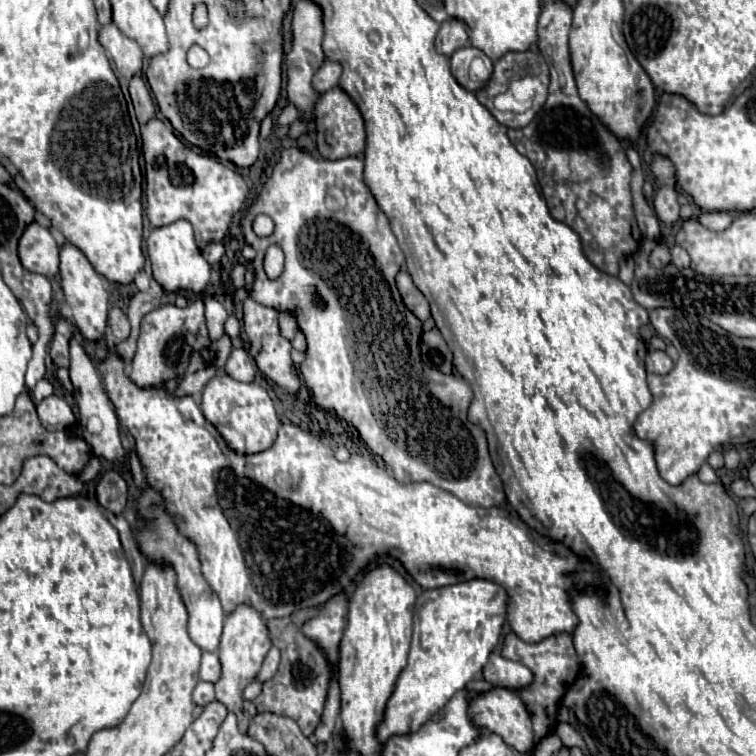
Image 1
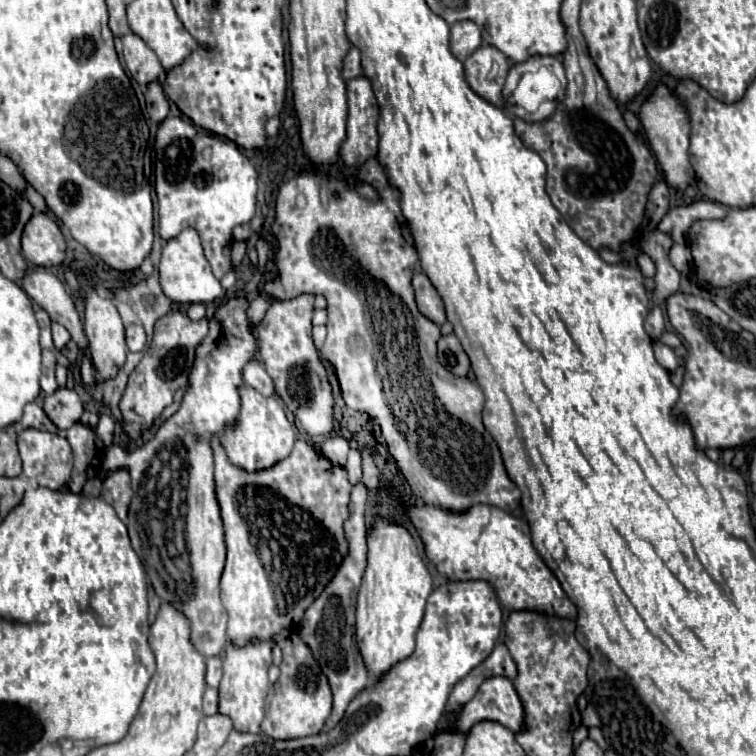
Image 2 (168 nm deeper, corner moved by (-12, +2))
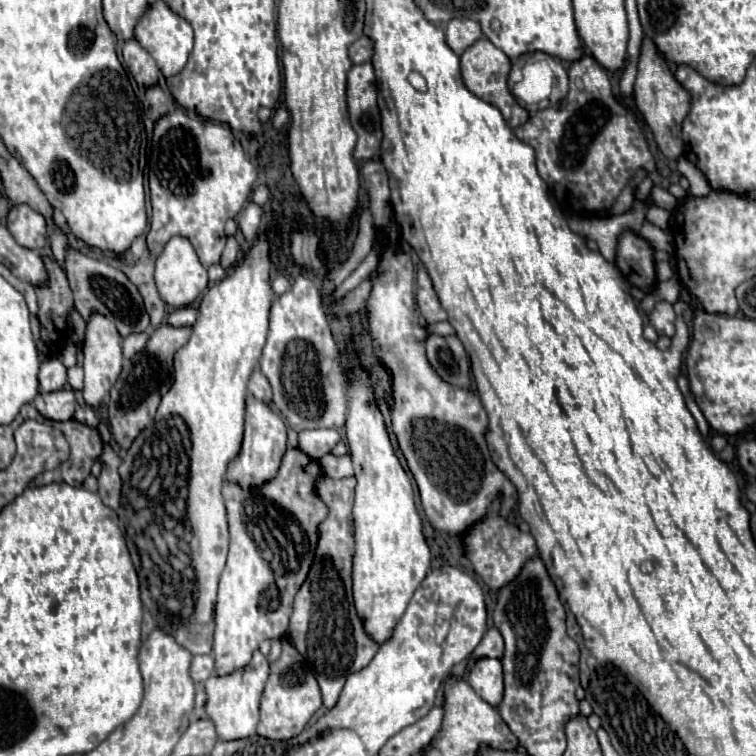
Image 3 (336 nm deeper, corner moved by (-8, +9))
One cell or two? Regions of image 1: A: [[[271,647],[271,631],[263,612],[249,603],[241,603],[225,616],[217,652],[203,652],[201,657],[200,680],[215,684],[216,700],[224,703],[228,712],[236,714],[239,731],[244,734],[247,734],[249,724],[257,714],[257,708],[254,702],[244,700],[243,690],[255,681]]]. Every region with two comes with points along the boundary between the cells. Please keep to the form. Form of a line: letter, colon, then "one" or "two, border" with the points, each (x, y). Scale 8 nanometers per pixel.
A: two, border (217, 652), (221, 674), (216, 683)

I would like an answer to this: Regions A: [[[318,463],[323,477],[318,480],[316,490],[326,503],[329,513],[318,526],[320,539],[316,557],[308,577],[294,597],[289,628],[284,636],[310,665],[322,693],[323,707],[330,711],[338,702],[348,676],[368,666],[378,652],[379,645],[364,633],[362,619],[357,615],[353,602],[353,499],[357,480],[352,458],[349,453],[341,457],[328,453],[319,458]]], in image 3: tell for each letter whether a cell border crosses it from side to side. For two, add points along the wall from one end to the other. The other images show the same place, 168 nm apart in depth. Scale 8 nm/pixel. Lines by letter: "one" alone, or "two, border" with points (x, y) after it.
A: two, border (323, 476), (327, 475), (335, 478), (354, 477)

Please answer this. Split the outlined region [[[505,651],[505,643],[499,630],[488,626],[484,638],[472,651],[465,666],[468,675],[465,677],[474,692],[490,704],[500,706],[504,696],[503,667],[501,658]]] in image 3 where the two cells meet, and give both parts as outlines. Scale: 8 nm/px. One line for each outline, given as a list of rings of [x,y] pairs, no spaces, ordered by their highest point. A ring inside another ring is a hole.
[[[488,626],[484,638],[478,644],[478,647],[472,651],[469,656],[468,662],[465,666],[466,670],[470,669],[471,665],[482,658],[494,658],[501,660],[505,651],[505,643],[503,642],[502,635],[499,630],[493,626]]]
[[[482,658],[471,665],[465,677],[474,692],[490,704],[500,706],[504,696],[503,667],[501,660]]]

